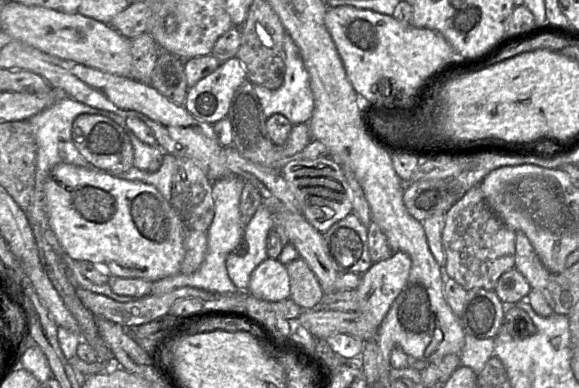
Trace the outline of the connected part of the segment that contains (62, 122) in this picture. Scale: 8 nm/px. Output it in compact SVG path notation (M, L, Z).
M65 96L56 104L52 105L49 108L44 109L43 111L37 113L36 115L28 119L34 131L34 134L36 137L36 143L37 143L35 182L34 182L33 194L31 196L31 215L34 221L39 225L42 234L44 235L46 241L53 248L53 251L59 257L61 257L62 261L66 264L66 267L68 268L68 272L73 274L74 278L77 281L77 285L79 287L92 291L96 294L104 295L119 303L125 303L138 298L117 295L112 291L112 289L107 283L102 285L97 285L92 283L90 280L88 280L82 274L79 268L79 261L76 261L73 258L71 258L59 243L54 231L50 226L49 218L48 218L48 207L47 207L46 194L45 194L45 182L52 168L59 163L73 164L73 165L85 167L85 168L96 168L92 164L90 164L75 147L72 141L71 130L72 130L73 121L76 119L77 116L84 113L99 115L99 111L109 112L107 110L93 108L71 97Z

